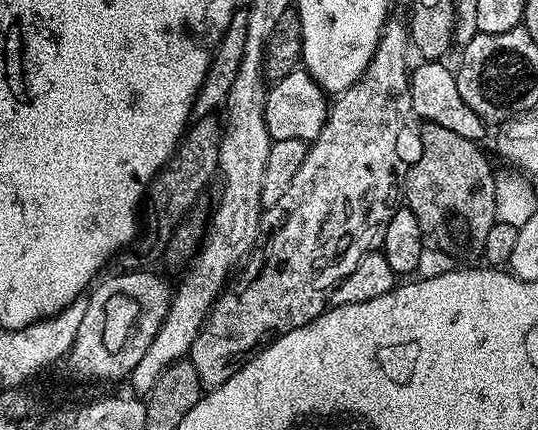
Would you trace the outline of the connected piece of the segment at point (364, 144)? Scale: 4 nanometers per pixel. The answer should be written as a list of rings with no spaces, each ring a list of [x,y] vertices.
[[[395,17],[388,18],[386,25],[383,26],[377,49],[371,58],[371,64],[364,71],[363,76],[349,90],[341,92],[334,102],[330,104],[325,125],[321,129],[319,138],[308,146],[305,161],[301,165],[301,169],[297,169],[297,177],[293,177],[293,185],[289,185],[289,189],[285,189],[285,197],[281,197],[281,201],[277,201],[277,205],[264,210],[259,221],[259,238],[255,246],[252,247],[251,254],[247,256],[238,274],[228,282],[222,293],[219,294],[219,300],[212,305],[207,319],[203,322],[202,329],[197,333],[197,337],[191,346],[189,360],[197,371],[197,377],[200,378],[200,385],[203,389],[225,385],[225,381],[229,381],[229,377],[233,377],[235,371],[240,371],[254,357],[257,351],[262,351],[263,348],[270,345],[275,339],[279,339],[285,333],[289,333],[301,325],[312,323],[316,317],[323,314],[328,306],[331,288],[336,283],[340,283],[350,271],[357,269],[357,261],[361,261],[361,257],[365,257],[382,244],[385,229],[389,225],[389,217],[393,217],[395,208],[400,202],[403,179],[407,176],[409,166],[408,160],[403,160],[403,151],[399,148],[399,142],[402,141],[403,134],[406,131],[413,130],[412,132],[414,132],[417,127],[415,110],[411,104],[409,66],[407,67],[407,51],[409,52],[408,28],[408,24],[404,20],[402,23],[401,20],[395,19]]]

